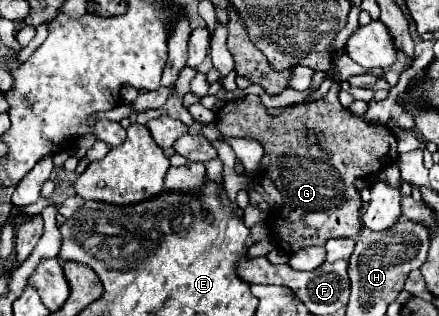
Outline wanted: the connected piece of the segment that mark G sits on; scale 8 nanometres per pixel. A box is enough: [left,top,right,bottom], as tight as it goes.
[216,86,398,254]

